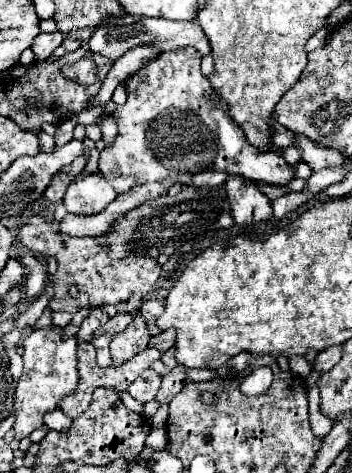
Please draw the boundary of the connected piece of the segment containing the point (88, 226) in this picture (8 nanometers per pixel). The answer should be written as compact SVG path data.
M183 47L177 51L169 51L169 53L161 53L159 57L155 57L147 67L139 69L135 75L130 75L125 79L125 89L127 89L127 103L117 107L113 117L117 121L119 127L119 135L115 139L113 145L105 147L101 151L99 157L99 171L107 177L107 179L115 179L115 177L135 177L139 181L137 187L133 187L129 193L119 195L103 213L97 215L87 215L87 217L77 217L67 213L63 217L63 221L59 223L59 231L71 237L97 237L101 233L105 233L111 223L125 215L127 211L147 203L147 201L155 201L159 197L167 195L167 189L173 183L179 185L221 185L225 183L225 179L229 175L241 175L245 179L251 181L265 181L271 185L287 185L289 181L295 179L295 167L289 165L279 153L261 153L257 147L249 145L247 139L243 137L243 131L239 129L239 125L235 125L227 113L227 105L221 101L211 101L211 93L213 87L209 83L207 77L203 77L201 73L201 55L197 53L197 49L191 47Z

